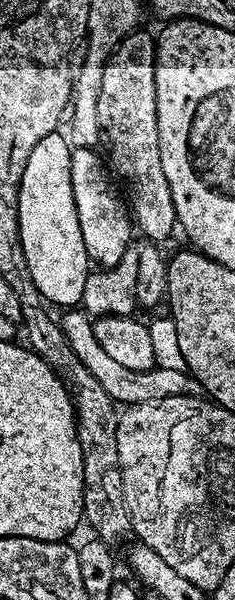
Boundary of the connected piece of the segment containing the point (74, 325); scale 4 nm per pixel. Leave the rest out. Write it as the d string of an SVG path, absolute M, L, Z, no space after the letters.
M70 308L65 311L66 315L61 315L60 325L62 331L66 333L66 339L72 344L72 352L80 356L80 364L100 380L100 388L108 392L108 396L115 404L123 407L135 406L136 404L148 404L148 400L164 400L164 396L188 396L189 394L198 396L203 393L201 384L195 380L194 375L185 369L177 370L174 366L162 366L156 364L151 370L146 372L132 372L132 368L124 368L100 348L100 340L96 340L96 332L91 315L81 308Z

